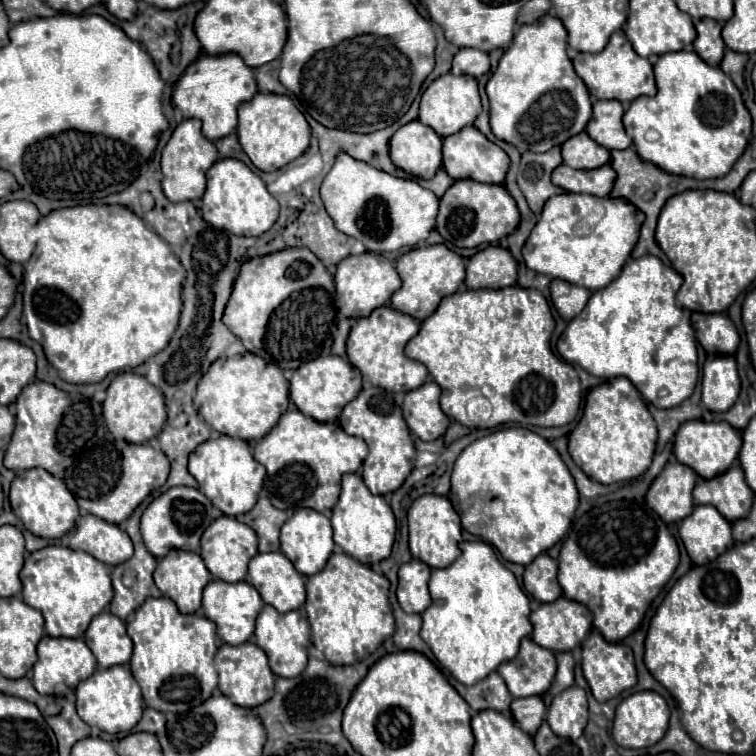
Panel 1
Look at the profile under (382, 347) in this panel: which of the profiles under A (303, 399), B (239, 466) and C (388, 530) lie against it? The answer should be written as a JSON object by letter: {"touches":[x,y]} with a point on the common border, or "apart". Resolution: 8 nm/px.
{"A":{"touches":[355,367]},"B":"apart","C":"apart"}

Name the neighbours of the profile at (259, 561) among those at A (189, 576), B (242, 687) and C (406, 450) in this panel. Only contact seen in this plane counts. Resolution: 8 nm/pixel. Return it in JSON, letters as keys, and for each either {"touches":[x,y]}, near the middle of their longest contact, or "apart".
{"A":"apart","B":"apart","C":"apart"}

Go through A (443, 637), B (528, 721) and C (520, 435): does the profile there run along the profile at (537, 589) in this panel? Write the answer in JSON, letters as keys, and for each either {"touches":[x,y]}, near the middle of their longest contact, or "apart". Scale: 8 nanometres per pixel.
{"A":{"touches":[525,592]},"B":"apart","C":{"touches":[534,558]}}

